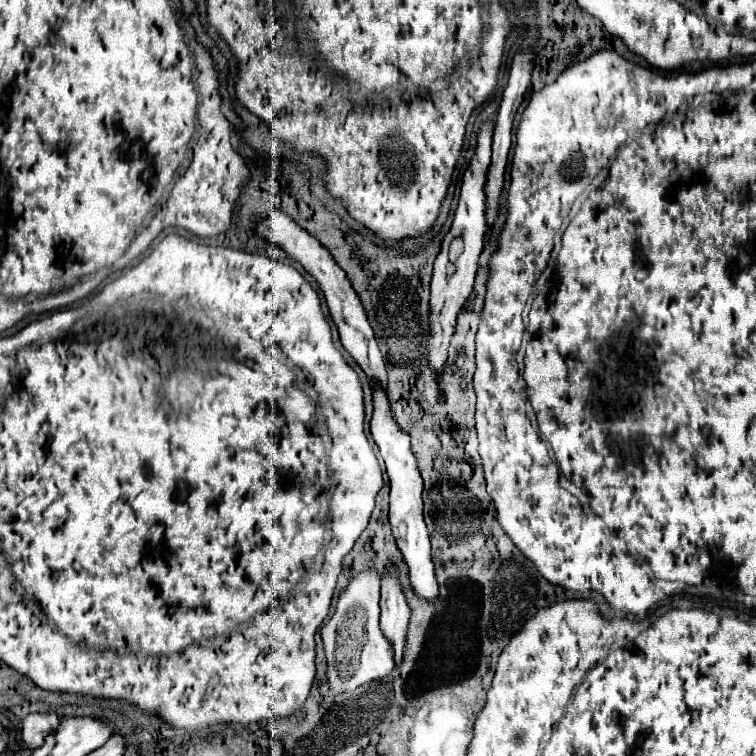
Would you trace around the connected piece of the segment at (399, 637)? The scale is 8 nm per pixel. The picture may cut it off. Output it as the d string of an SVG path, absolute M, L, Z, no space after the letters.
M389 571L381 579L381 631L393 647L393 659L397 665L401 665L403 661L409 613L411 611L407 607L395 571Z

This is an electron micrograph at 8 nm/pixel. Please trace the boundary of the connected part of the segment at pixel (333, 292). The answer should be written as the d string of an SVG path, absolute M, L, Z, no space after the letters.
M271 207L271 209L269 209L267 219L255 223L255 233L261 235L261 237L265 237L265 239L269 239L273 245L281 247L287 255L291 255L295 261L299 261L307 273L311 273L311 275L317 279L317 283L319 283L319 287L321 287L321 291L323 291L323 295L325 295L329 313L331 313L331 317L333 317L333 321L335 321L335 325L337 325L337 329L339 329L341 343L343 343L345 351L347 351L347 353L359 363L359 367L367 373L371 385L377 383L377 387L379 387L383 393L387 393L387 369L385 369L385 359L383 359L383 355L381 355L381 351L379 351L379 347L377 347L377 341L375 341L375 337L373 337L373 329L371 329L371 325L369 325L369 321L367 321L365 309L363 309L363 305L361 305L357 293L353 291L353 287L351 287L351 283L349 283L345 271L333 261L333 257L329 255L329 251L327 251L313 235L309 235L303 227L299 227L287 213L283 213L283 211L277 209L277 207Z

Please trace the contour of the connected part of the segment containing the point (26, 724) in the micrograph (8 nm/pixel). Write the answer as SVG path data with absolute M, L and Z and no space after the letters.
M31 713L21 721L21 741L27 749L37 749L43 745L45 735L53 733L61 717L55 713Z

